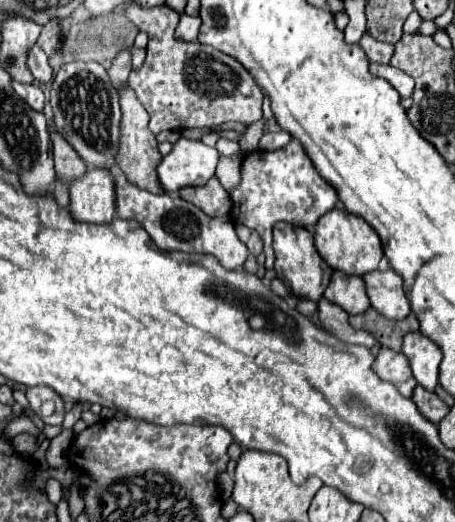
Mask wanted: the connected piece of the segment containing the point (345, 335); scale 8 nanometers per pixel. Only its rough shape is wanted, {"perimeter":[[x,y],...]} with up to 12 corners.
{"perimeter":[[317,303],[319,321],[341,341],[373,347],[371,333],[349,327],[349,315],[335,303]]}

